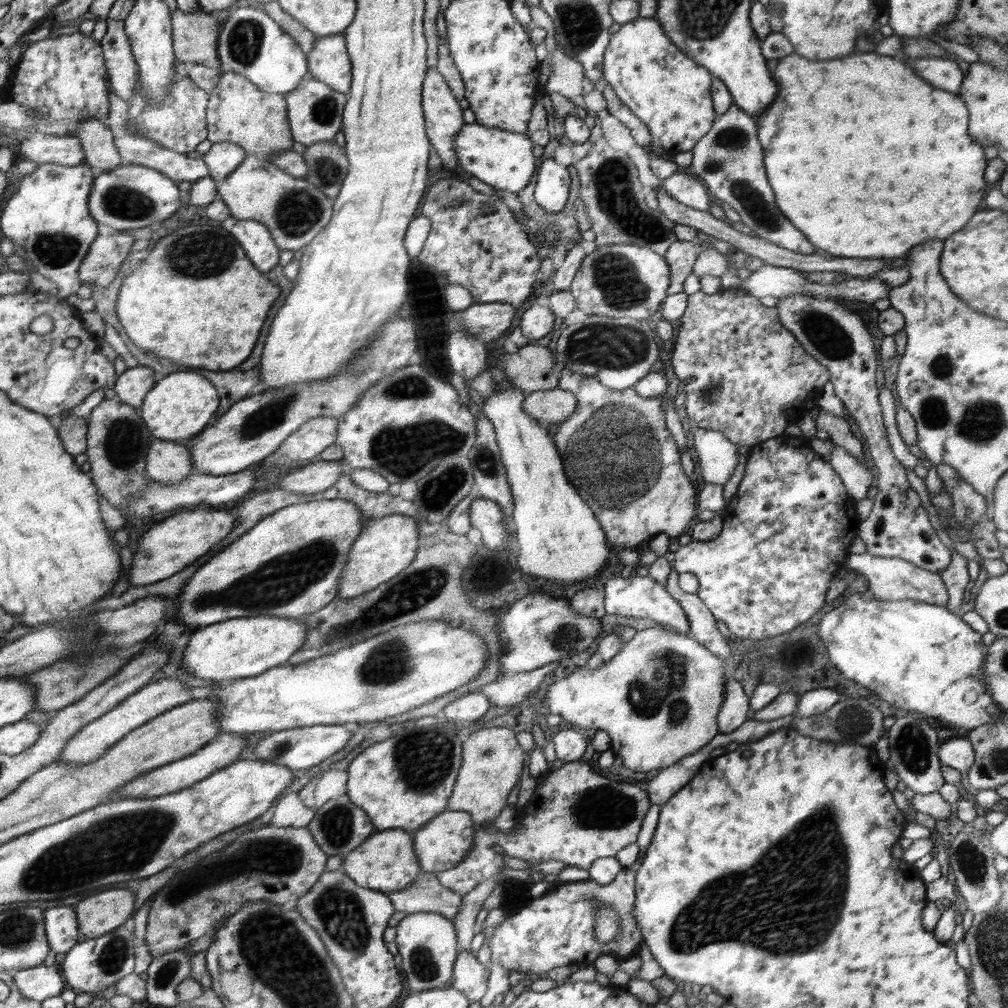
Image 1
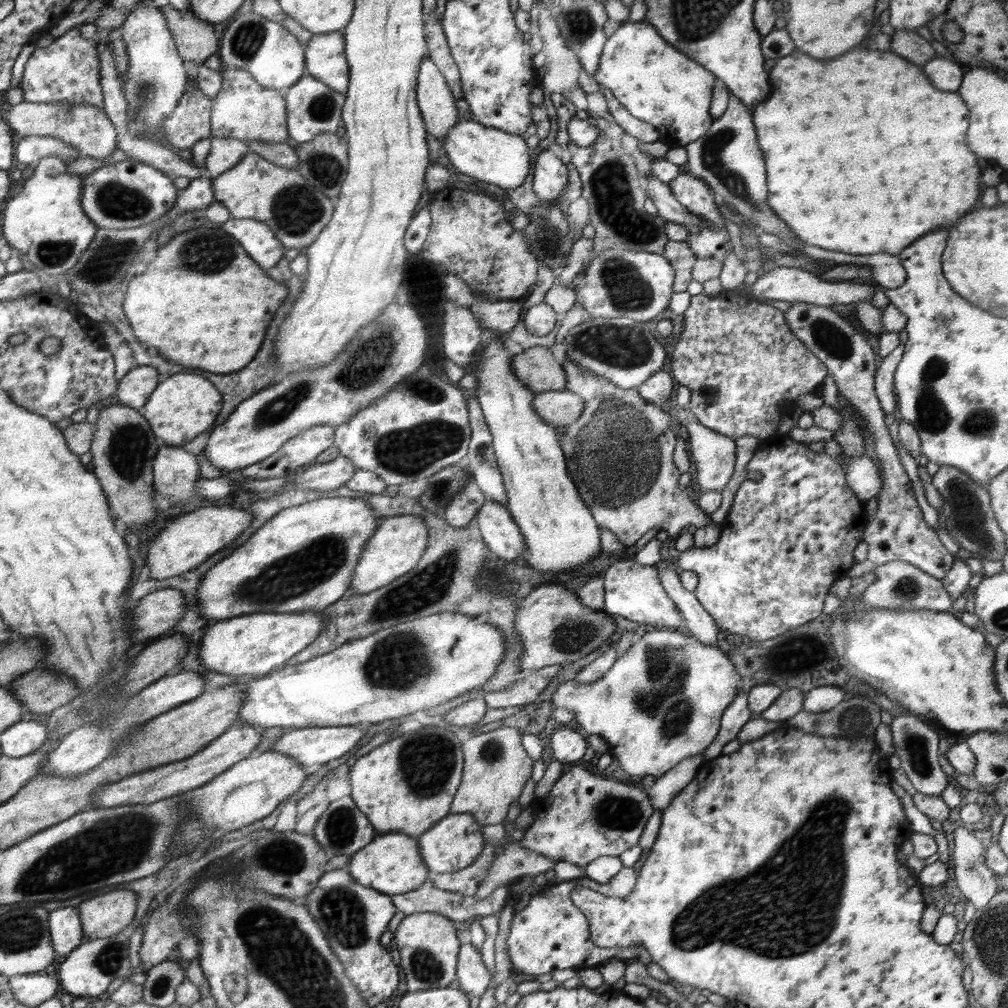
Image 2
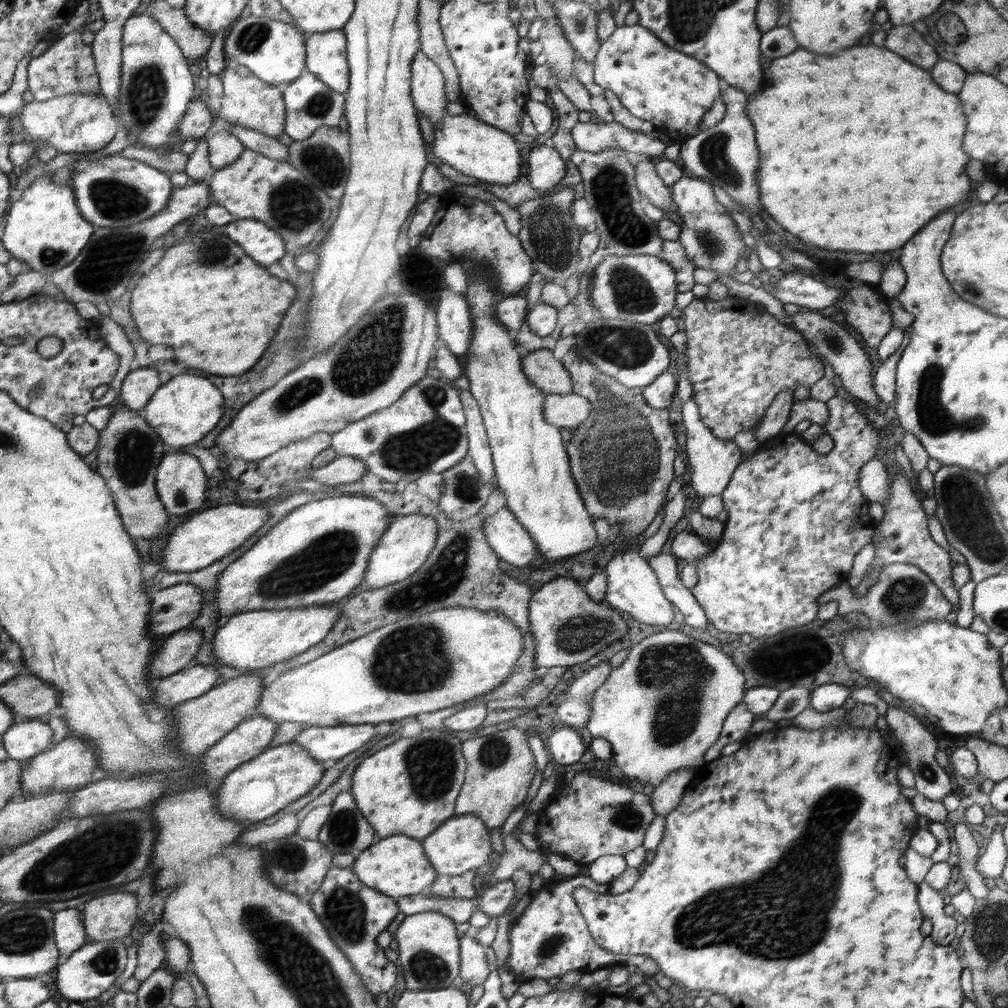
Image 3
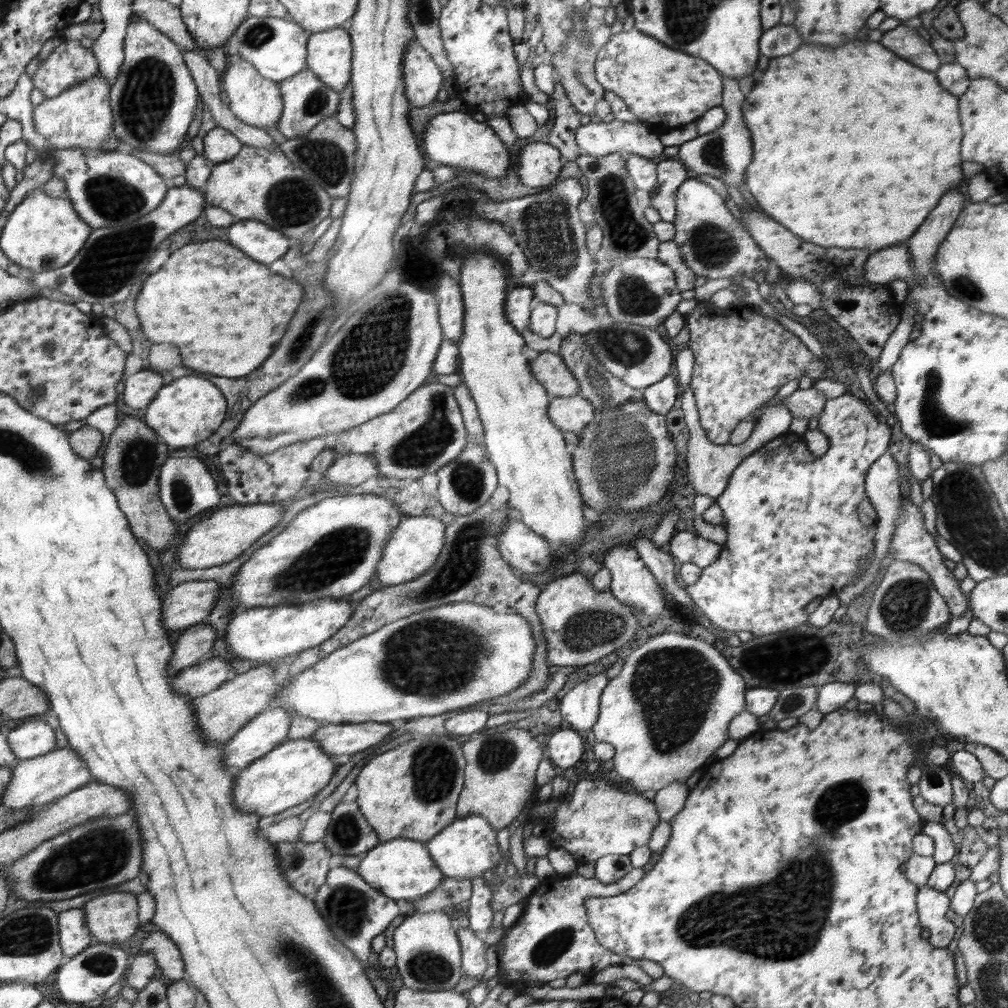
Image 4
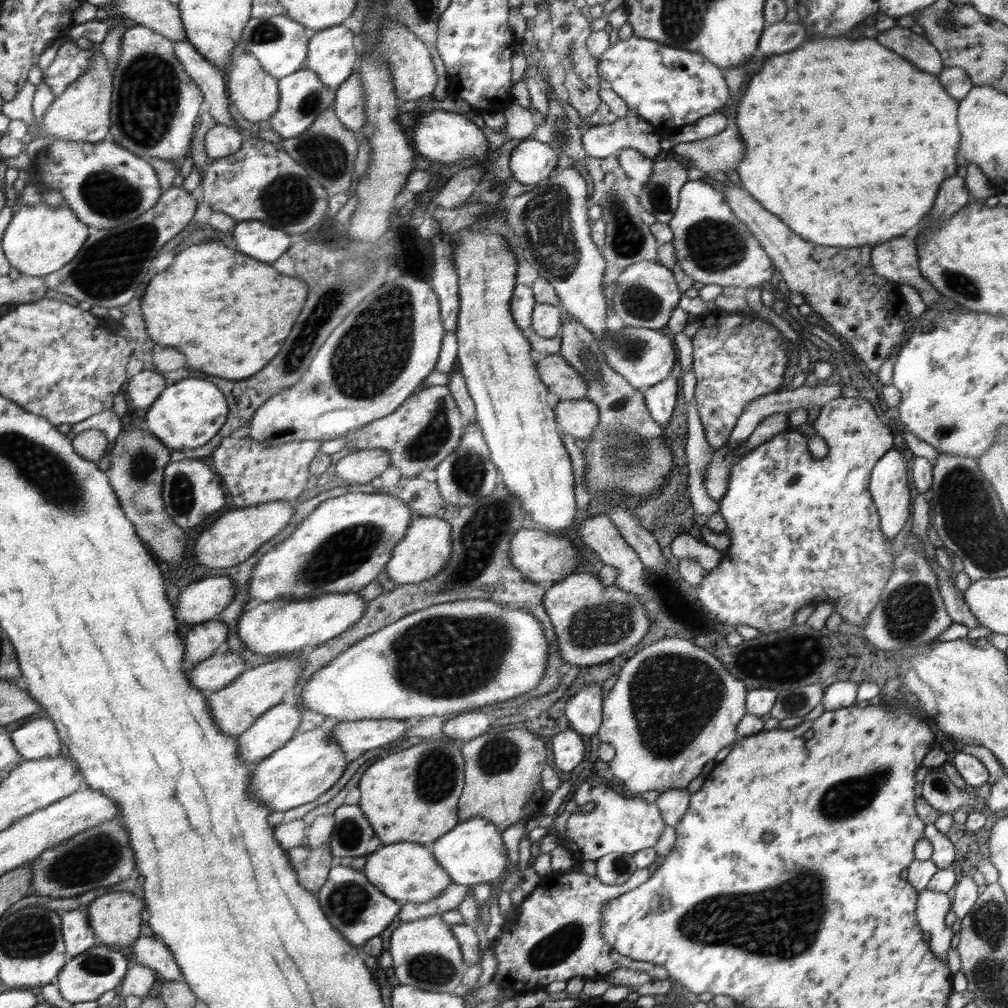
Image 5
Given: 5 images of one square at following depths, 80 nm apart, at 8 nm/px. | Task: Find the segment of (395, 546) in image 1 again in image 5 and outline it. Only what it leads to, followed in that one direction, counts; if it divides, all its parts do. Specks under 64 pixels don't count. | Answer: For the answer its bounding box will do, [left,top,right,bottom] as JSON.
[387,516,453,585]

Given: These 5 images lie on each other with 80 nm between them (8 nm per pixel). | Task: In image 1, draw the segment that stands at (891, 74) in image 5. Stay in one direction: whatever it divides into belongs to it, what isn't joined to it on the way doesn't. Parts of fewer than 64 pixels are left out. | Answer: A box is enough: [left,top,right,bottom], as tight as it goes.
[757,54,988,259]

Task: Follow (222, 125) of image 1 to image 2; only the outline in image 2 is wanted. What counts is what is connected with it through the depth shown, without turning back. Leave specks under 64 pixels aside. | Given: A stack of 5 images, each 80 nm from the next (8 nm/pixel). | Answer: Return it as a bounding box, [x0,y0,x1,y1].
[212,69,288,143]

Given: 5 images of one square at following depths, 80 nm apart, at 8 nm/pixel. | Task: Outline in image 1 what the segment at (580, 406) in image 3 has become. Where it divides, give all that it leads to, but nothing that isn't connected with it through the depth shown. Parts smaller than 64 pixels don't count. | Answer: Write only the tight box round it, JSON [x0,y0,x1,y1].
[523,388,576,425]

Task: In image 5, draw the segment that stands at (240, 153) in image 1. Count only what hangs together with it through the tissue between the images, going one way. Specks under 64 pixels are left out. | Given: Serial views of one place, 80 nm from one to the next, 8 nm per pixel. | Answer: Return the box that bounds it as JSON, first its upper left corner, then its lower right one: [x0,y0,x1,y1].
[205,124,245,160]

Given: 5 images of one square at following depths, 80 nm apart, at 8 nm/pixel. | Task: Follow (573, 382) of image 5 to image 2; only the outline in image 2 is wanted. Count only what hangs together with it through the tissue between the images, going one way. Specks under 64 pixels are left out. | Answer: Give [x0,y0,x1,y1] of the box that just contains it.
[512,345,565,394]

